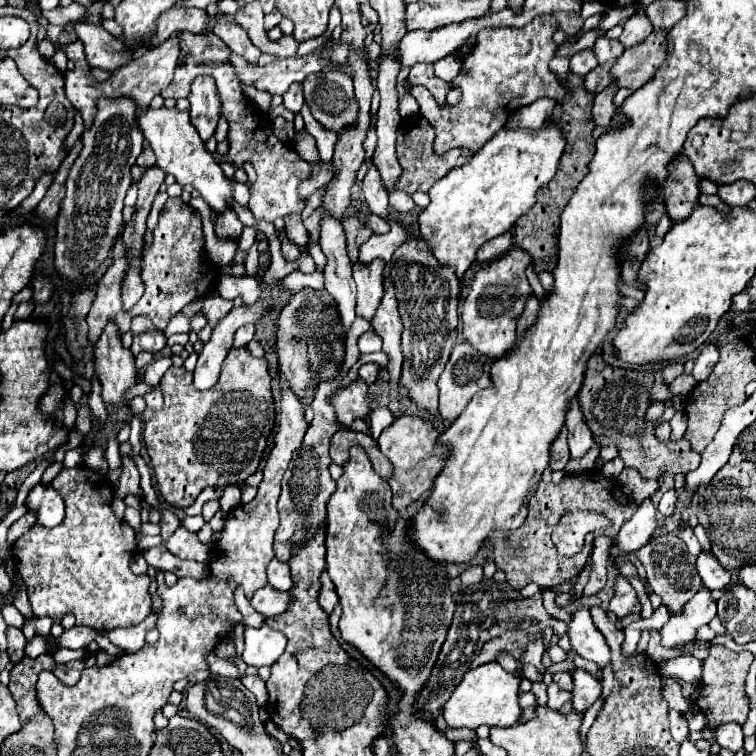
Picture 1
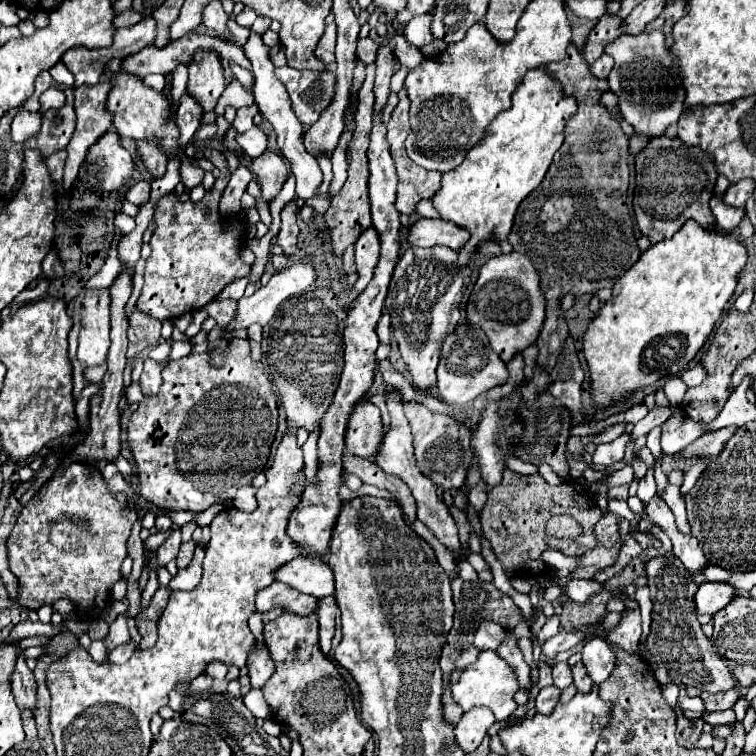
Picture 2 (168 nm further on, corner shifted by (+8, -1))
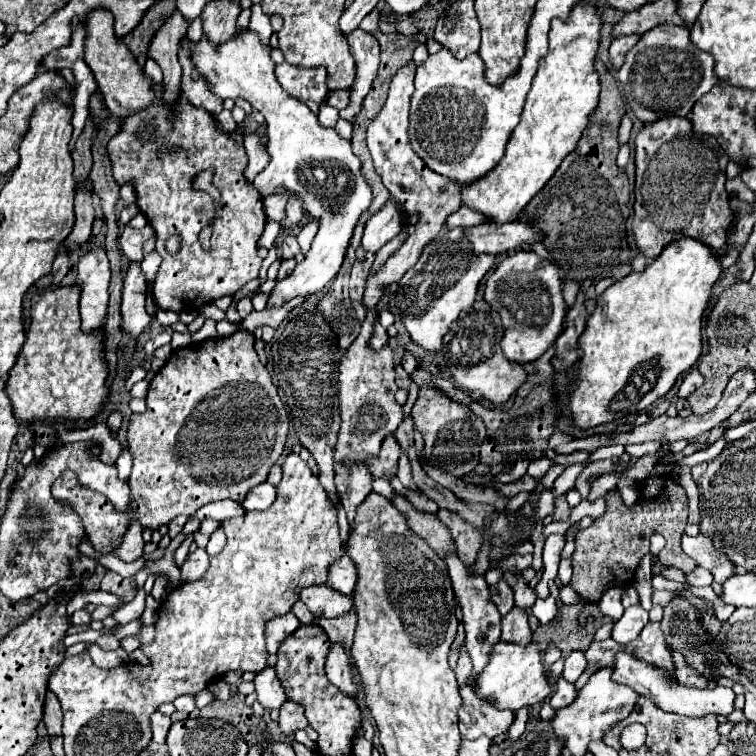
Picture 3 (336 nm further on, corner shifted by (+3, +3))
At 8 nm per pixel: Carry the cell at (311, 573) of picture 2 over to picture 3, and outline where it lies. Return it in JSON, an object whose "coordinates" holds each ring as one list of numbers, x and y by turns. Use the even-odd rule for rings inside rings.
{"coordinates":[[342,556,338,562,334,562,328,568,328,582,326,586,334,588,340,594,352,594,354,592,354,562,350,558]]}

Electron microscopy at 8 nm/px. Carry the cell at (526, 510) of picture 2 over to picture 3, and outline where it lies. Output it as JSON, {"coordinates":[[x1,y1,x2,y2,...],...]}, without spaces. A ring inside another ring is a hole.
{"coordinates":[[558,494,558,496,556,496,556,502,554,502,552,518,554,518,556,522,564,522,564,520,570,518,570,512,572,512,572,508,570,508,570,504,566,502,566,496,564,496,564,494]]}

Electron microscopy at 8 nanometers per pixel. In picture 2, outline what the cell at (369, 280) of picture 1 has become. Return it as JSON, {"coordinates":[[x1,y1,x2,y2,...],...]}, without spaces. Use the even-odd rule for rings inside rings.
{"coordinates":[[373,226,365,230,355,242,355,260,357,260,357,274,359,274,355,290,363,292,369,280,373,278,373,270,379,262,379,234]]}

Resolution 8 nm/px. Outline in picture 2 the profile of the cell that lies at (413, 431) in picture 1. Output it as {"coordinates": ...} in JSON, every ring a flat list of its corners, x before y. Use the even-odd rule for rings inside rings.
{"coordinates":[[409,402,405,404,405,408,407,408,407,418,411,424,413,438,415,438,415,460,421,474,431,478,435,484,441,484,445,490,461,488,465,484,467,470,473,460,469,426,457,422,451,416,433,414,427,406,421,406,417,402]]}

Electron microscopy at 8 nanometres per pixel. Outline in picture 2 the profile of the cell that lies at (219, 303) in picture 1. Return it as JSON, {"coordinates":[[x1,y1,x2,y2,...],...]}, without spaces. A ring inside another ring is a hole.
{"coordinates":[[213,300,205,306,205,310,219,326,229,326,229,322,233,322,233,314,237,314,237,300]]}

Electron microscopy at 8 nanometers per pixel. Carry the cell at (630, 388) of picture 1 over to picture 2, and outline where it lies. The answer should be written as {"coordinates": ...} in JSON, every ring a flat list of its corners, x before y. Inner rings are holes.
{"coordinates":[[725,426,721,430,715,432,707,432,705,436,697,438,691,446,687,446,687,450,683,450,685,458,705,458,705,456,719,456,725,442,735,434,737,426]]}

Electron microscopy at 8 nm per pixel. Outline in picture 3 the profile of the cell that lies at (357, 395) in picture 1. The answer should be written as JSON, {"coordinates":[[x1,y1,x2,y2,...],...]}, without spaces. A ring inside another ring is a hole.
{"coordinates":[[388,434,388,436,382,440,380,454,368,458,368,470,370,470,370,474,372,474,374,478,384,478,384,480,396,476,400,454,402,454,400,444,396,442,394,434]]}

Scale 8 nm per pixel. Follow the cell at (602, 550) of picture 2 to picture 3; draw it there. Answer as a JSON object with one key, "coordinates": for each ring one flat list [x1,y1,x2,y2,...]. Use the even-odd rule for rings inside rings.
{"coordinates":[[648,478,640,492,640,500,632,508,626,508,622,498,612,494,608,498,608,510,604,516,596,518,590,528,576,534,576,550,572,554,574,574,570,586,586,600,600,600,606,588,616,586,618,582,630,584,640,558,648,554,652,532,660,532,666,538,666,546,658,554,660,562,678,566,682,572,690,572,696,564,680,550,680,536,684,534,686,518,688,498,674,478]]}

